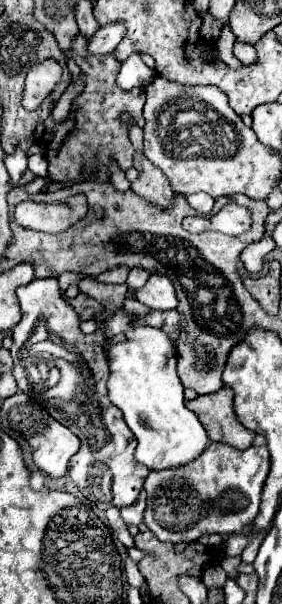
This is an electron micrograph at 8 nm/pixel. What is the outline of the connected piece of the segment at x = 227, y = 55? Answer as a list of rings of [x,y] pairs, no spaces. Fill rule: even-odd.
[[[225,26],[221,30],[220,38],[217,42],[218,55],[224,63],[233,69],[242,67],[242,63],[234,56],[233,46],[236,40],[235,35],[232,33],[229,26]]]

